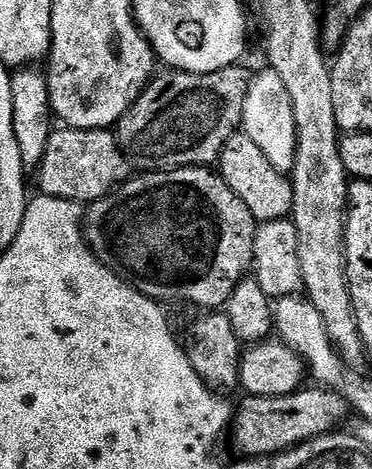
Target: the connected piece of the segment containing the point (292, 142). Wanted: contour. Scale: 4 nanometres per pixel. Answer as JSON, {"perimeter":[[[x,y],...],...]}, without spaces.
{"perimeter":[[[264,69],[254,72],[244,98],[241,131],[256,143],[257,149],[261,149],[265,157],[269,157],[269,165],[281,173],[293,171],[298,149],[297,122],[294,121],[293,101],[275,71]]]}

